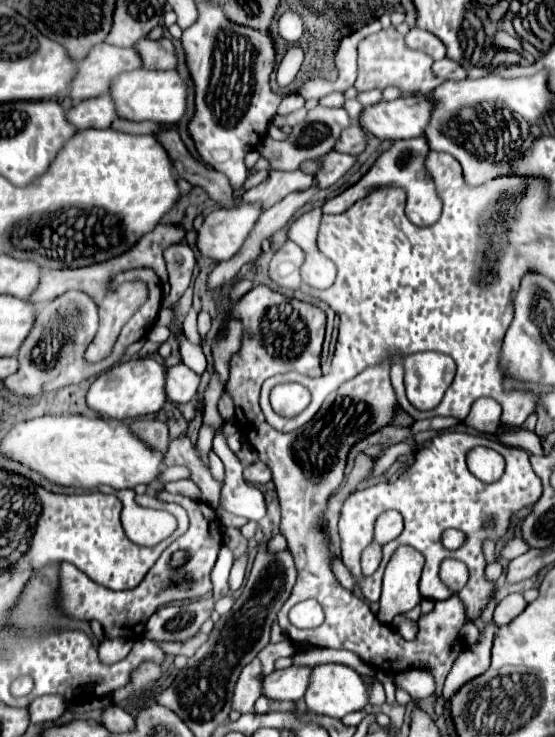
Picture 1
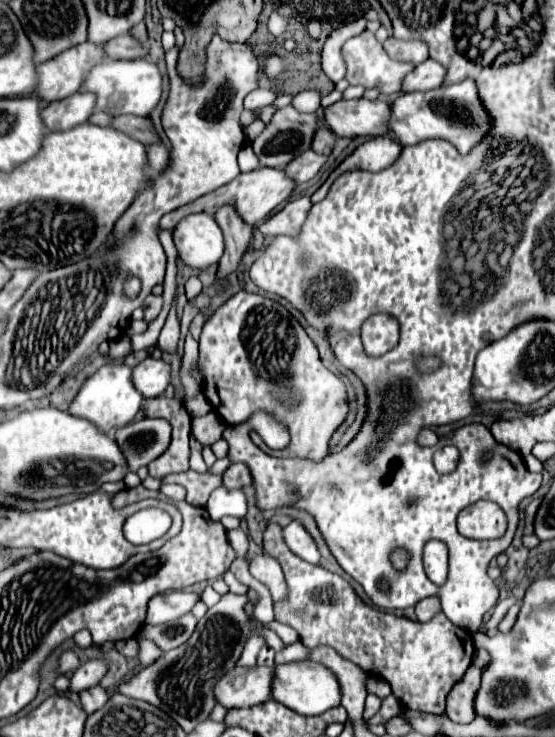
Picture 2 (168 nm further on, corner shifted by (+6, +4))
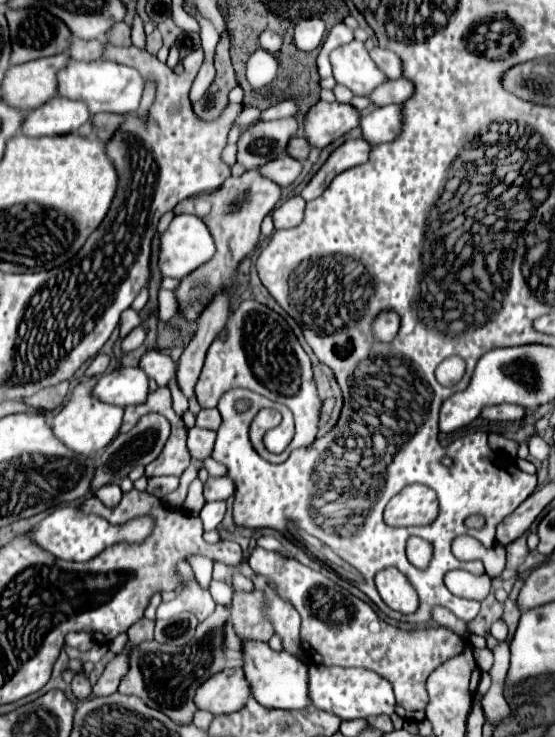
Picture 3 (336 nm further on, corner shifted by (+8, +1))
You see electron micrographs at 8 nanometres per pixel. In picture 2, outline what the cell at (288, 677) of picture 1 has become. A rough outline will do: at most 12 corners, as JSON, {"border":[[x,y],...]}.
{"border":[[236,666],[214,686],[224,708],[270,698],[272,668]]}

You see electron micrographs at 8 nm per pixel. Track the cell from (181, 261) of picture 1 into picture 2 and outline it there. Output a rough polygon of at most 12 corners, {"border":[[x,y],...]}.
{"border":[[152,296],[142,304],[144,320],[150,322],[162,308],[162,296]]}

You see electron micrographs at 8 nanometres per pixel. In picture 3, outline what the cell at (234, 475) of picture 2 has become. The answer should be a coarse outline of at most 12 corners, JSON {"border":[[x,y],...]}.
{"border":[[230,475],[208,477],[204,483],[206,501],[232,497],[236,485]]}

